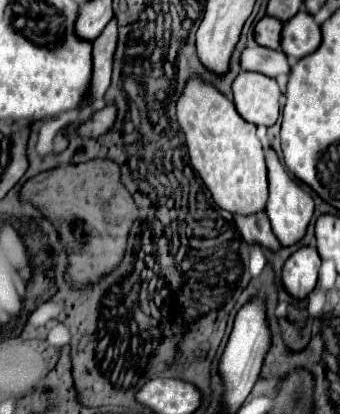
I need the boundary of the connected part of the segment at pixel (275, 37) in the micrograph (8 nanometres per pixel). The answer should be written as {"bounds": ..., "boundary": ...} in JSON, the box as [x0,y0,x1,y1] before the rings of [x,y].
{"bounds":[254,16,282,48],"boundary":[[[264,16],[254,28],[254,40],[266,48],[278,48],[280,46],[280,30],[282,30],[280,20]]]}

